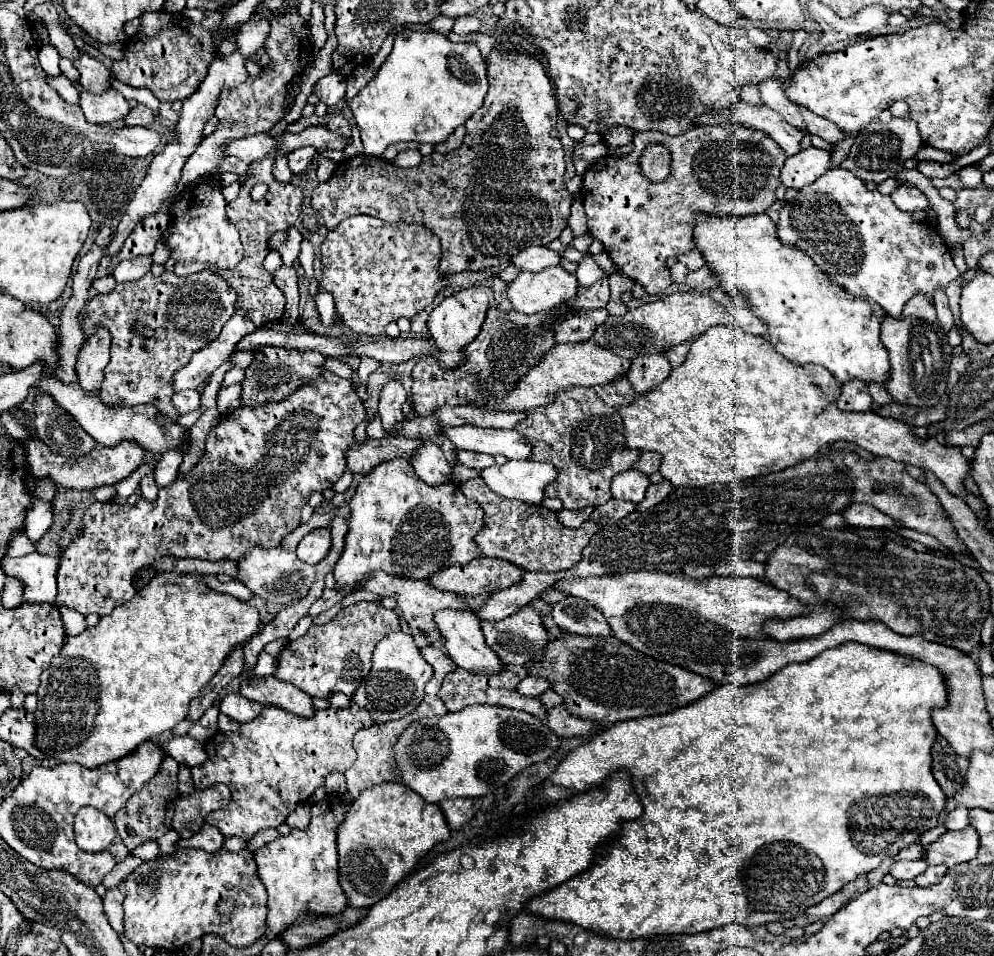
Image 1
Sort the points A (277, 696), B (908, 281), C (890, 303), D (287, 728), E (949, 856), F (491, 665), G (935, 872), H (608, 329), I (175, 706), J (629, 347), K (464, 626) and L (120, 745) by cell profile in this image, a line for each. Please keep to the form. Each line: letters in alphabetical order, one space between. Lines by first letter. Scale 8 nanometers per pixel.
A
B C
D
E
F K
G
H J
I L

